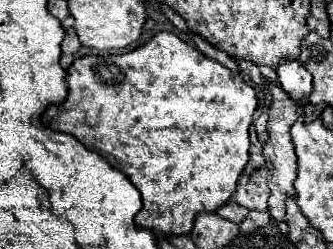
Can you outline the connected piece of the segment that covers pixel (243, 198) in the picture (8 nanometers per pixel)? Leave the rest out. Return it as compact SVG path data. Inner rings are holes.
M250 154L250 160L242 172L242 176L238 178L238 188L234 192L234 200L248 208L248 210L258 210L258 212L266 212L268 210L268 196L270 190L266 186L266 164L264 164L264 156L262 154Z

